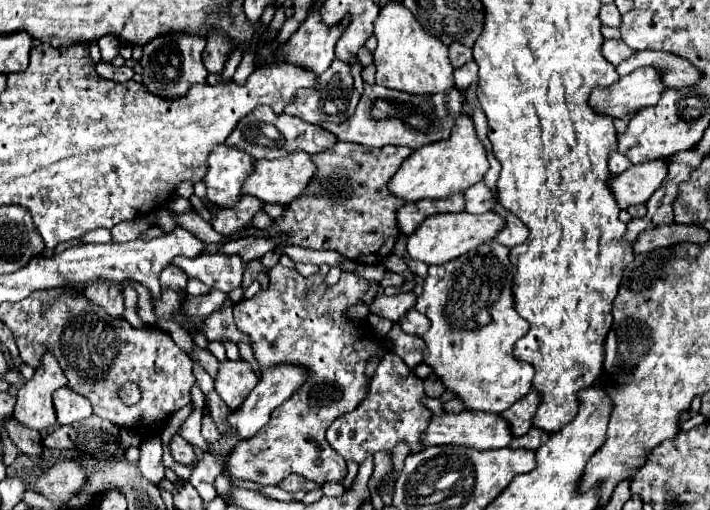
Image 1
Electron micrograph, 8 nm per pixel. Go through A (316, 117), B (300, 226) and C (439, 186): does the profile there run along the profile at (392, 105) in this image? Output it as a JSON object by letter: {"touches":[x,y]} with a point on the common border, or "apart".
{"A":{"touches":[346,119]},"B":{"touches":[376,147]},"C":{"touches":[442,139]}}

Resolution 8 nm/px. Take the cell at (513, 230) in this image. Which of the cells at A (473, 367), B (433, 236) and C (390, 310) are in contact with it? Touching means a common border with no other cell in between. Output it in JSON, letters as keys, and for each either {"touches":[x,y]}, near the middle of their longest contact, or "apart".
{"A":{"touches":[502,243]},"B":{"touches":[503,219]},"C":"apart"}

